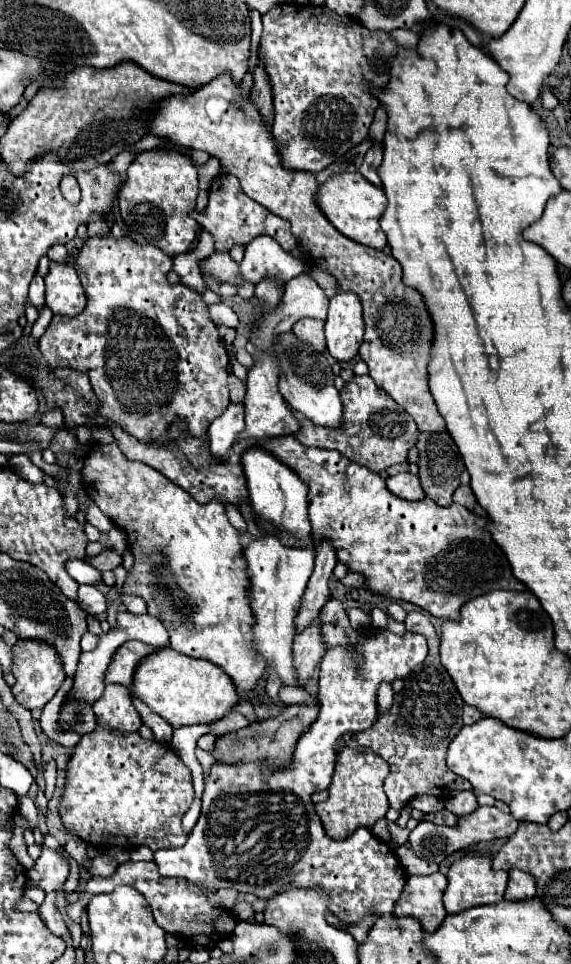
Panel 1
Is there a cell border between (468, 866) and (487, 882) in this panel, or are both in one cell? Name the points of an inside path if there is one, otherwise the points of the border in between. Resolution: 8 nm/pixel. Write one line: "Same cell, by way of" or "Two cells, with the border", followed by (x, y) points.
Same cell, by way of (474, 878)

